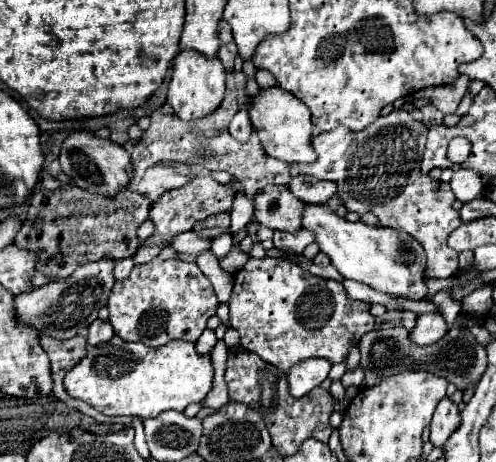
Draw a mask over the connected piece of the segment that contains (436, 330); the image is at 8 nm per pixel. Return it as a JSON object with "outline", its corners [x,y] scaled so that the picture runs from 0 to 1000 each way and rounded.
{"outline":[[[859,677],[839,686],[839,703],[827,716],[827,734],[839,747],[867,747],[879,742],[899,725],[899,695],[887,677]]]}

